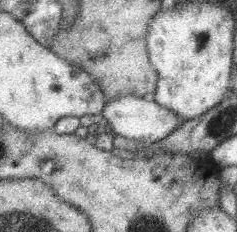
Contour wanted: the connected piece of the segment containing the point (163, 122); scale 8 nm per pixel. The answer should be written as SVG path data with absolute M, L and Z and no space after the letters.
M123 95L118 99L107 100L101 114L110 126L112 134L136 141L140 146L164 139L176 127L180 127L180 121L175 113L160 107L154 100L148 101L135 95Z

